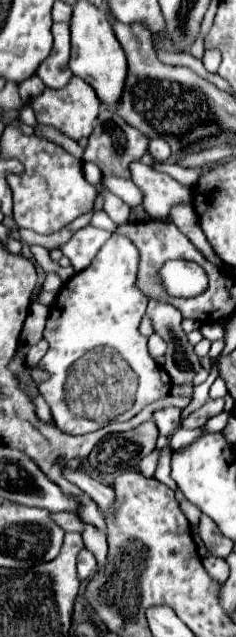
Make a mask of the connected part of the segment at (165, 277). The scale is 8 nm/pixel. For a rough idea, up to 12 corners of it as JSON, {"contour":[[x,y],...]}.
{"contour":[[166,261],[160,275],[178,297],[200,295],[208,285],[202,267]]}

